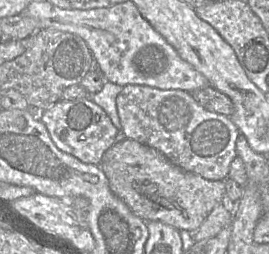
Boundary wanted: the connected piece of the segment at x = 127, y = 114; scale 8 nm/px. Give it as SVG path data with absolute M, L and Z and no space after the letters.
M128 84L123 86L116 98L116 106L122 132L126 138L158 150L174 165L205 179L225 180L228 177L230 164L237 156L236 141L240 134L238 127L228 116L205 109L187 91L162 90L146 85Z

